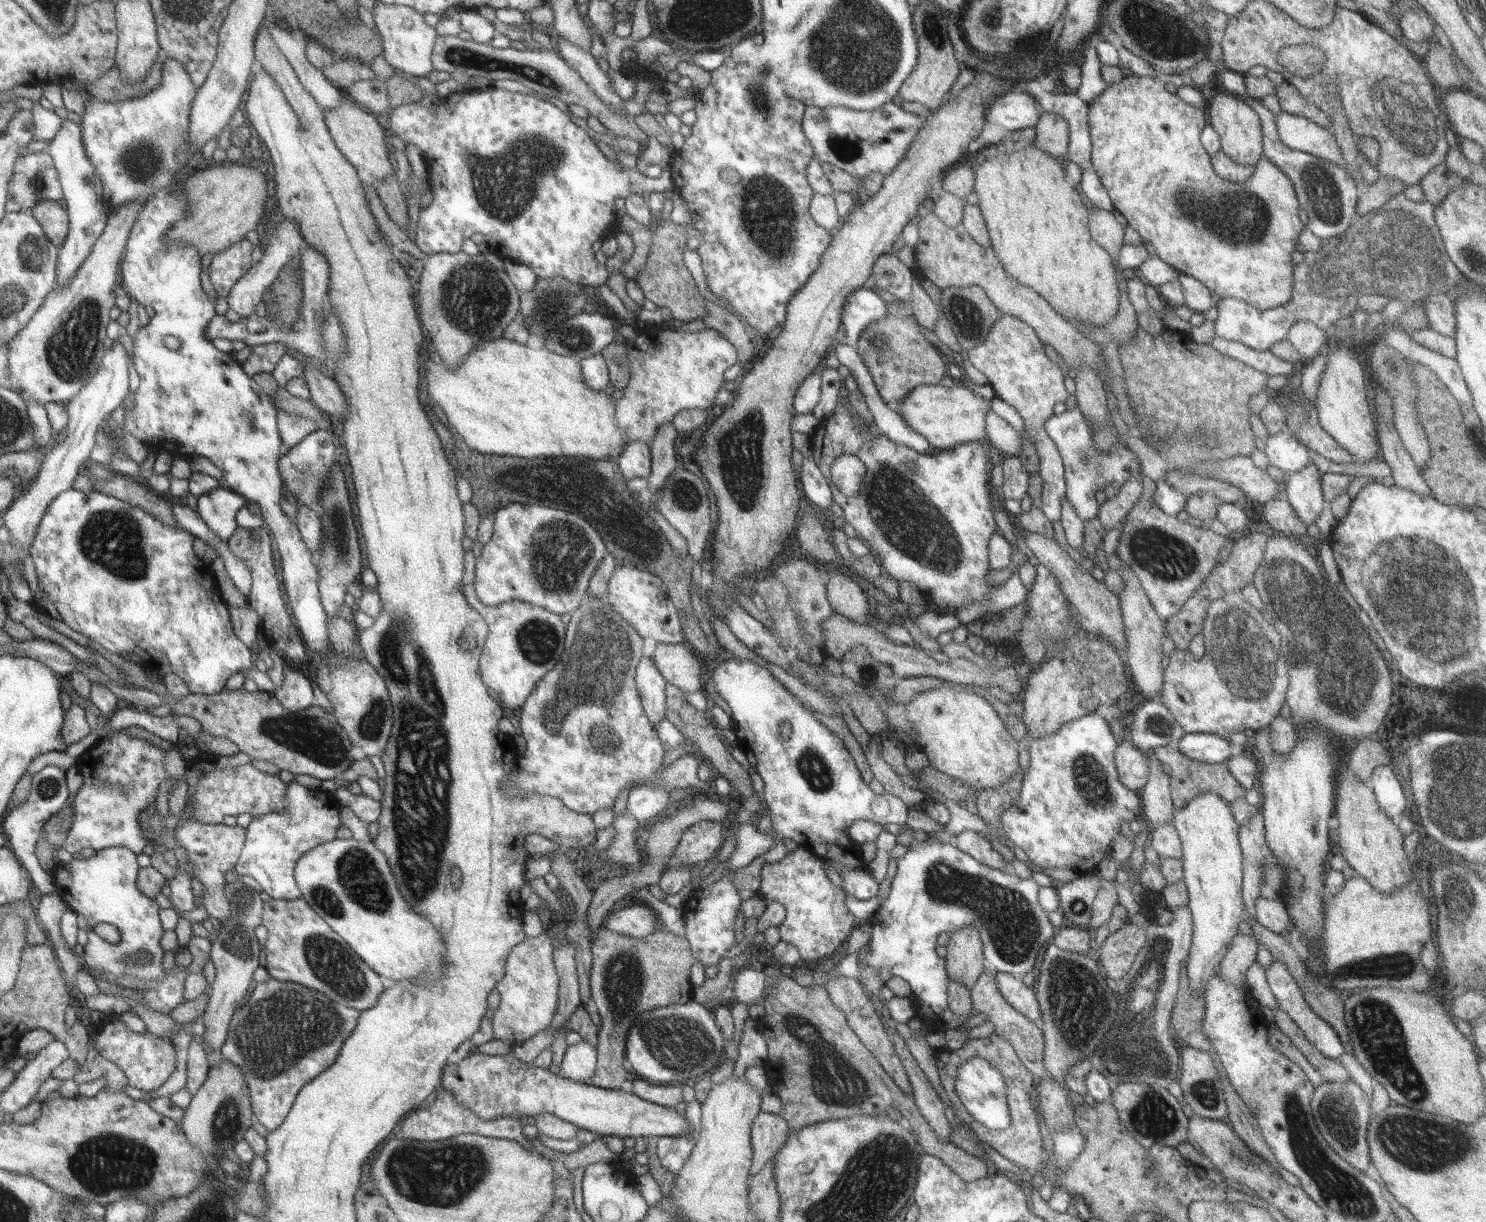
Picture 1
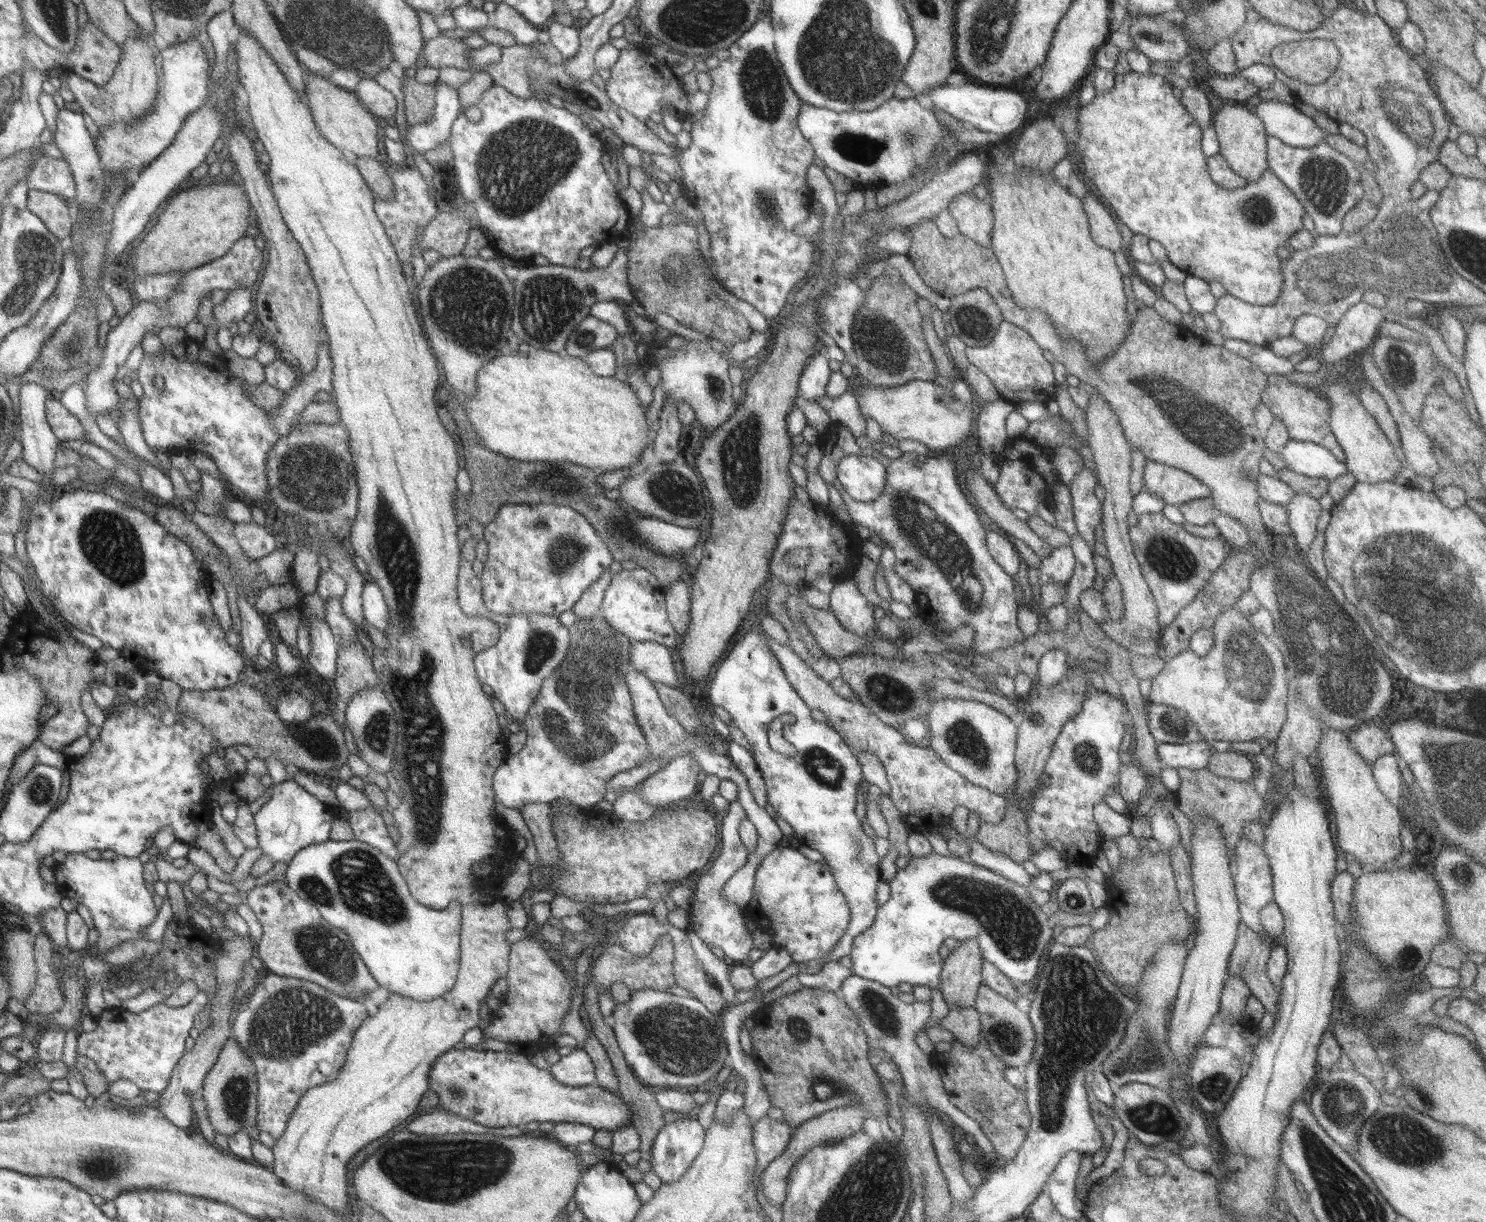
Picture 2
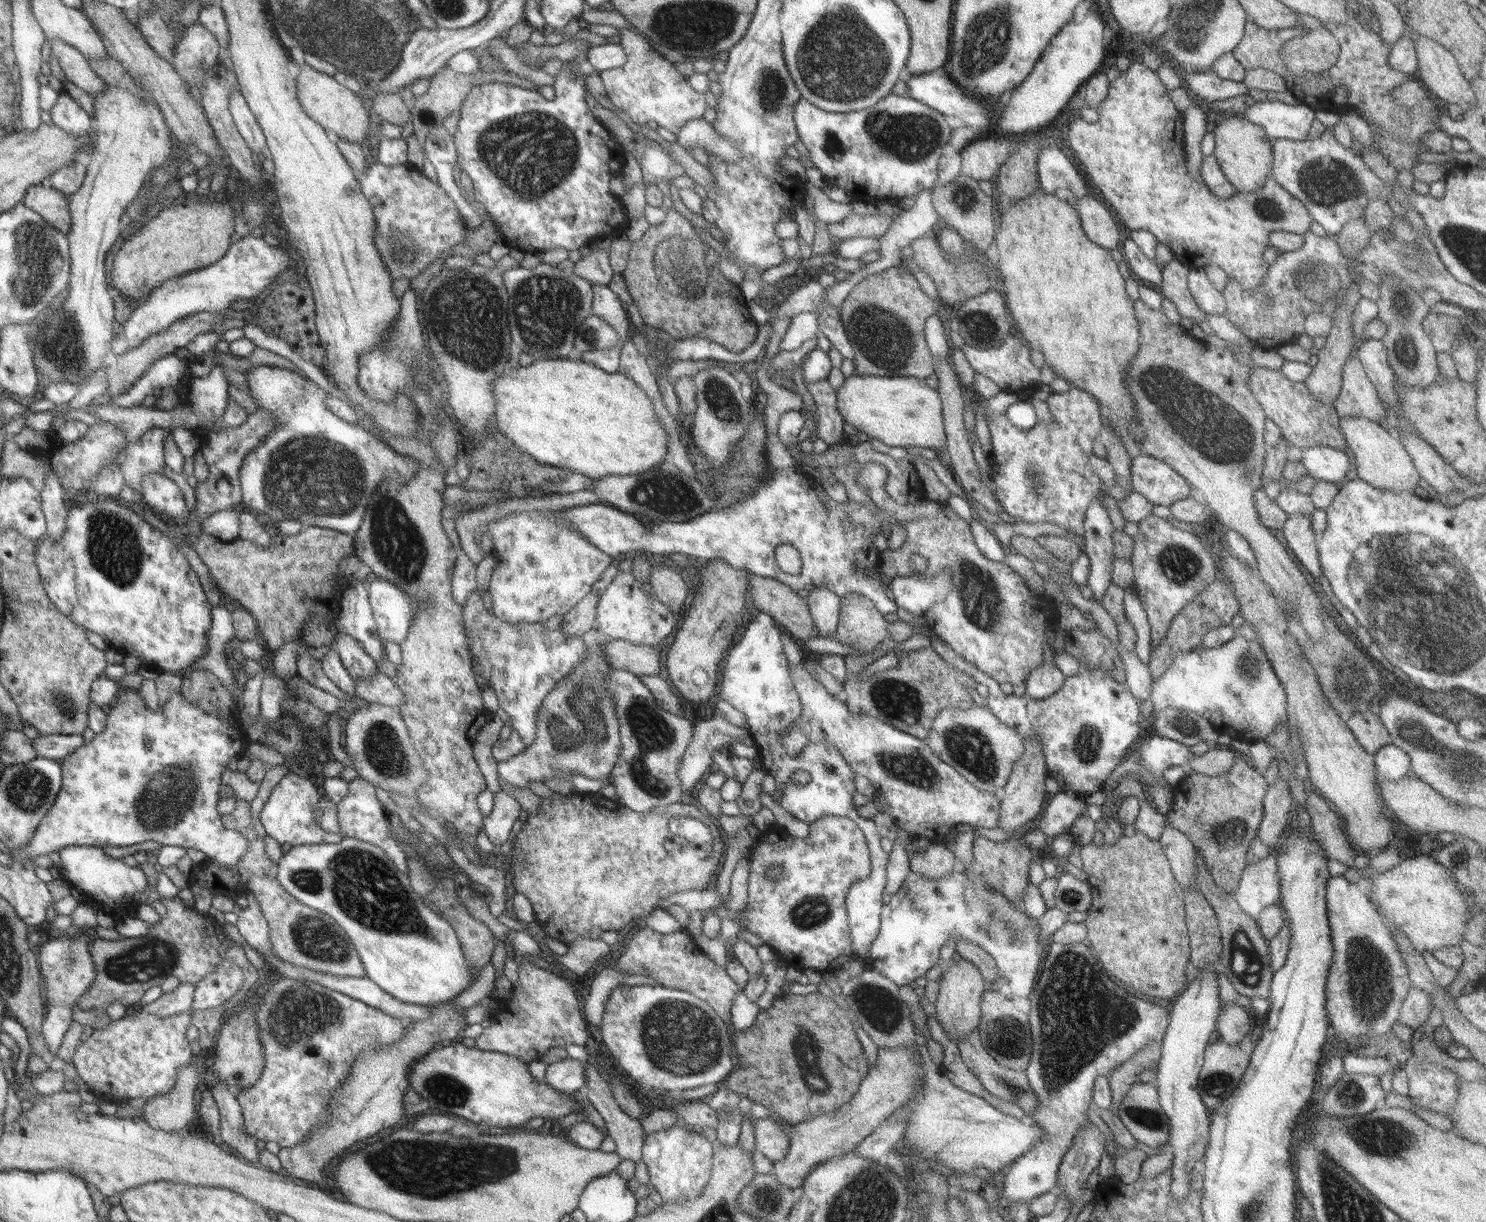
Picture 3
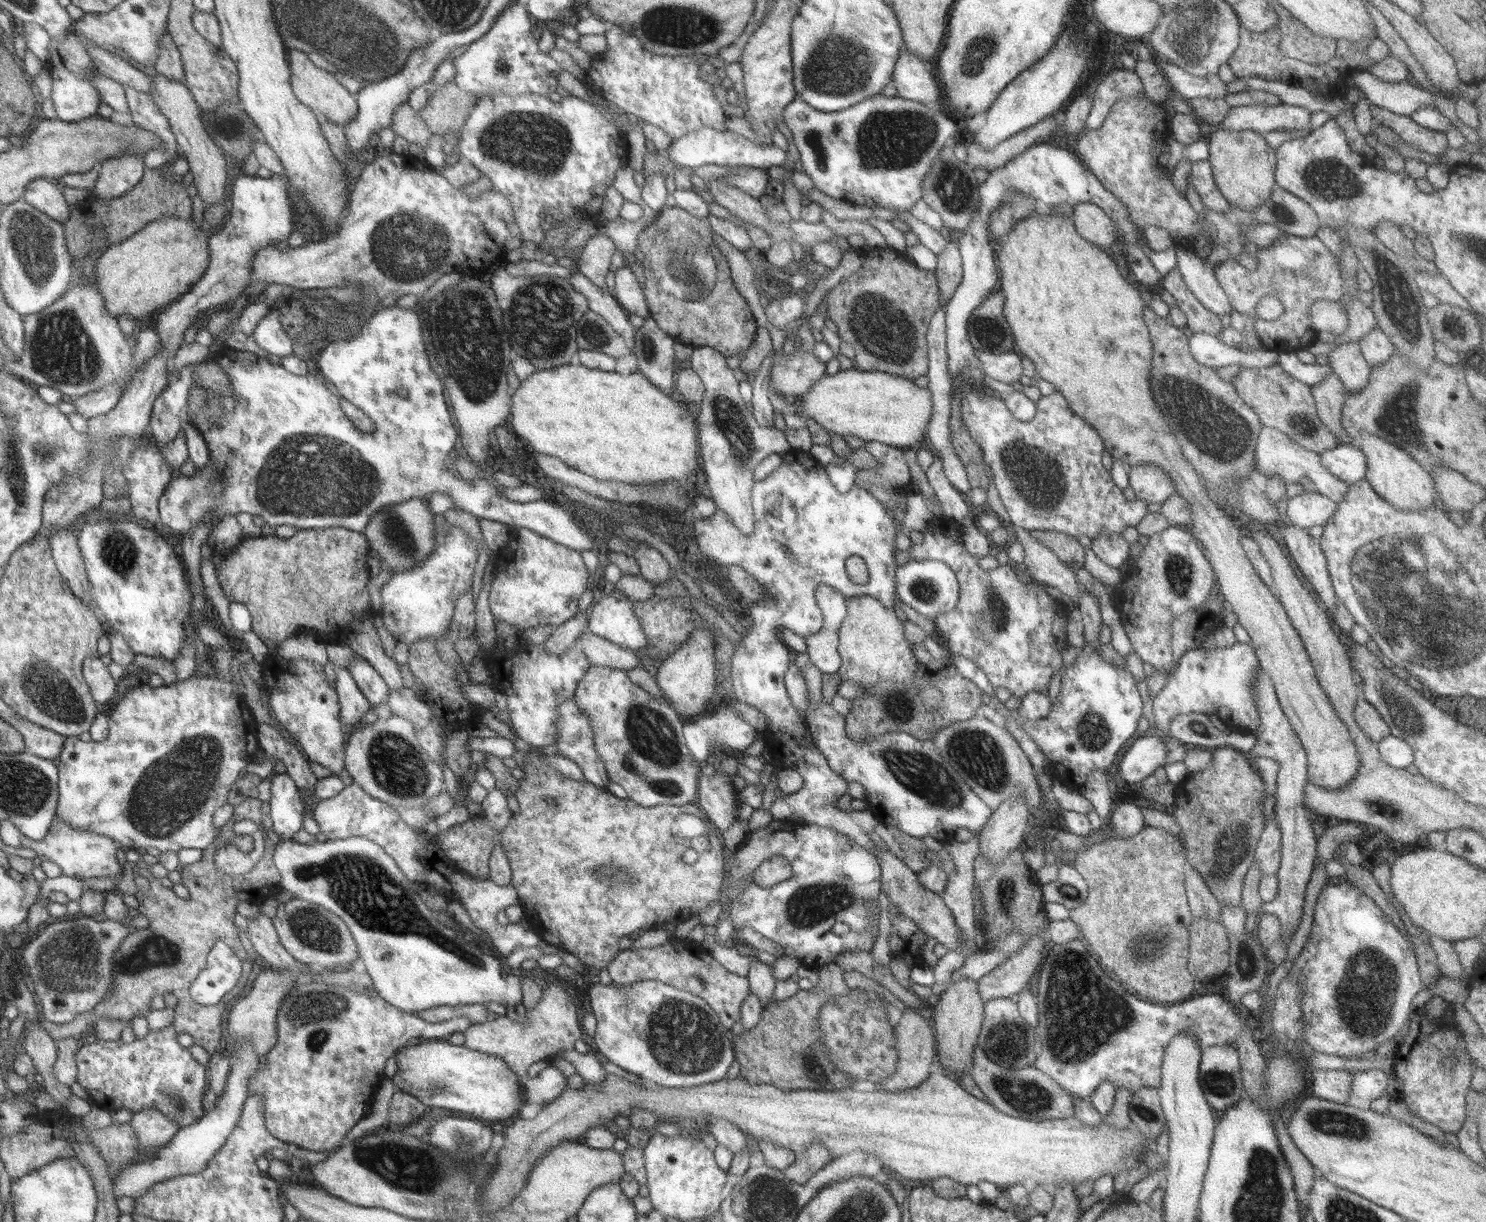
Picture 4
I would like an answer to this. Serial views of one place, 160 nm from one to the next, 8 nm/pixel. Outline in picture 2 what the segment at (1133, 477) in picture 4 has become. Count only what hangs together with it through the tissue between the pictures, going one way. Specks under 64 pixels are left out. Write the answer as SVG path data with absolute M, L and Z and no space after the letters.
M1146 460L1142 480L1146 492L1155 494L1166 504L1174 506L1211 496L1209 488L1201 480L1154 460Z

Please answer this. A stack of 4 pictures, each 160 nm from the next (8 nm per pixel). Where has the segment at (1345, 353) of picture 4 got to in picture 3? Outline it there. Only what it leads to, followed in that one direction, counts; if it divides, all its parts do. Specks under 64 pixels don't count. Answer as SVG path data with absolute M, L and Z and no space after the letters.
M1352 356L1352 358L1344 364L1344 368L1342 368L1342 381L1343 384L1340 395L1336 401L1332 402L1335 411L1341 419L1346 416L1361 417L1377 423L1385 419L1387 414L1384 401L1379 398L1376 386L1370 382L1366 372L1364 372L1362 362L1360 362L1356 356Z

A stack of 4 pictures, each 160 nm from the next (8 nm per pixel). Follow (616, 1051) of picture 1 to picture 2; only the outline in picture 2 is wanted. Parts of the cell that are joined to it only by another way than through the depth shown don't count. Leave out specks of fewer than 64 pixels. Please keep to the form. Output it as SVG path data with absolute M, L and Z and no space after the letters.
M665 937L656 941L656 948L652 949L652 952L648 953L646 957L636 957L616 943L614 945L604 944L601 950L604 952L596 955L596 962L594 962L594 967L591 967L590 973L604 989L610 990L614 982L622 982L631 991L654 989L670 993L668 987L676 984L675 948L670 938Z

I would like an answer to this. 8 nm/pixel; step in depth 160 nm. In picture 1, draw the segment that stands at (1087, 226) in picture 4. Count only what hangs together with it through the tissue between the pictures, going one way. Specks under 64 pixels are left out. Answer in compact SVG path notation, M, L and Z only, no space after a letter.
M1090 206L1089 231L1091 237L1113 256L1116 256L1124 245L1125 229L1112 212L1097 206Z

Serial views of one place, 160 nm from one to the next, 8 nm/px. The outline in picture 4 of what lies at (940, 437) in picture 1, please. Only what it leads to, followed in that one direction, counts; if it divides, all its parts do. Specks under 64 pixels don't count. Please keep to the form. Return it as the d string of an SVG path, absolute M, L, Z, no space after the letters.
M855 367L841 370L833 375L826 372L816 384L812 384L808 394L796 395L791 399L794 401L793 406L797 415L807 416L806 419L812 418L816 424L820 424L832 434L858 436L865 442L880 442L896 448L914 446L926 437L925 432L933 408L930 390L919 388L912 379L880 371L860 371Z

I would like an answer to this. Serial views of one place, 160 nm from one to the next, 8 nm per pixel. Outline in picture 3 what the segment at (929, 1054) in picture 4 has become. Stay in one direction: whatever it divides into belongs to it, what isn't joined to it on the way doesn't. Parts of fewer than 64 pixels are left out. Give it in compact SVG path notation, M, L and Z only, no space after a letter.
M906 1047L878 1048L877 1061L875 1065L870 1066L867 1075L859 1084L856 1095L848 1102L849 1106L794 1125L789 1132L789 1154L784 1160L773 1163L772 1174L787 1187L800 1188L813 1168L855 1150L864 1138L910 1100L916 1078L919 1078L917 1062Z

